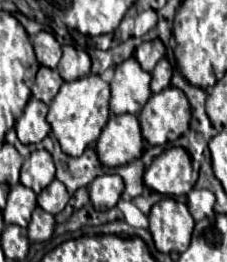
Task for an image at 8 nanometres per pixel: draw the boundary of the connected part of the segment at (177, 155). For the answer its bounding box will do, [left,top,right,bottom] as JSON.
[145,148,193,196]

